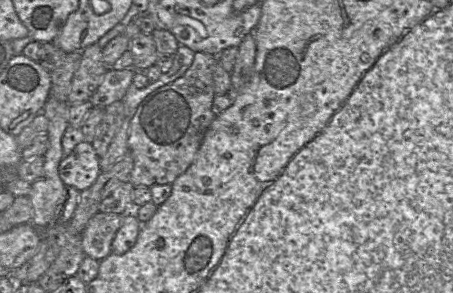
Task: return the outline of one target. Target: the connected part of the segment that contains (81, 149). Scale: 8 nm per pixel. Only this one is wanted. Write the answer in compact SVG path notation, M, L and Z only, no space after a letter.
M83 141L74 147L70 155L61 160L60 178L67 187L83 191L89 188L102 172L100 160L92 143Z

